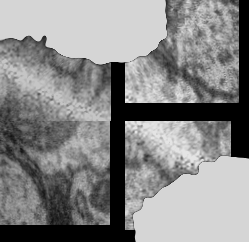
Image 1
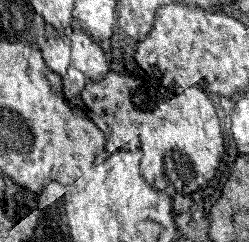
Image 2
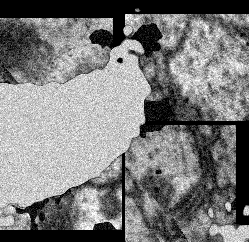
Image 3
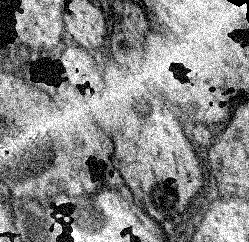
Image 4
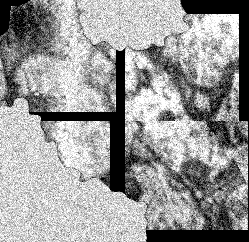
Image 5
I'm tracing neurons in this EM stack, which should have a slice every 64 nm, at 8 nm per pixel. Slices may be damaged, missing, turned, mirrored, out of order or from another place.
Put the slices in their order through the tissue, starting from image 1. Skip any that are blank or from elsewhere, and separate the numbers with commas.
1, 5, 4, 3, 2

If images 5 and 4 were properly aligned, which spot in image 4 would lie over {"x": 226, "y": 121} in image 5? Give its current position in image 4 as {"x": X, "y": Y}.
{"x": 216, "y": 181}

